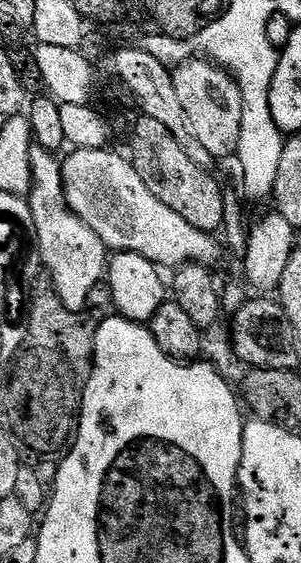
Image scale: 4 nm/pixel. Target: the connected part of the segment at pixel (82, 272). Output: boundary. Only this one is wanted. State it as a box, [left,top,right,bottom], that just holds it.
[28,157,107,312]

